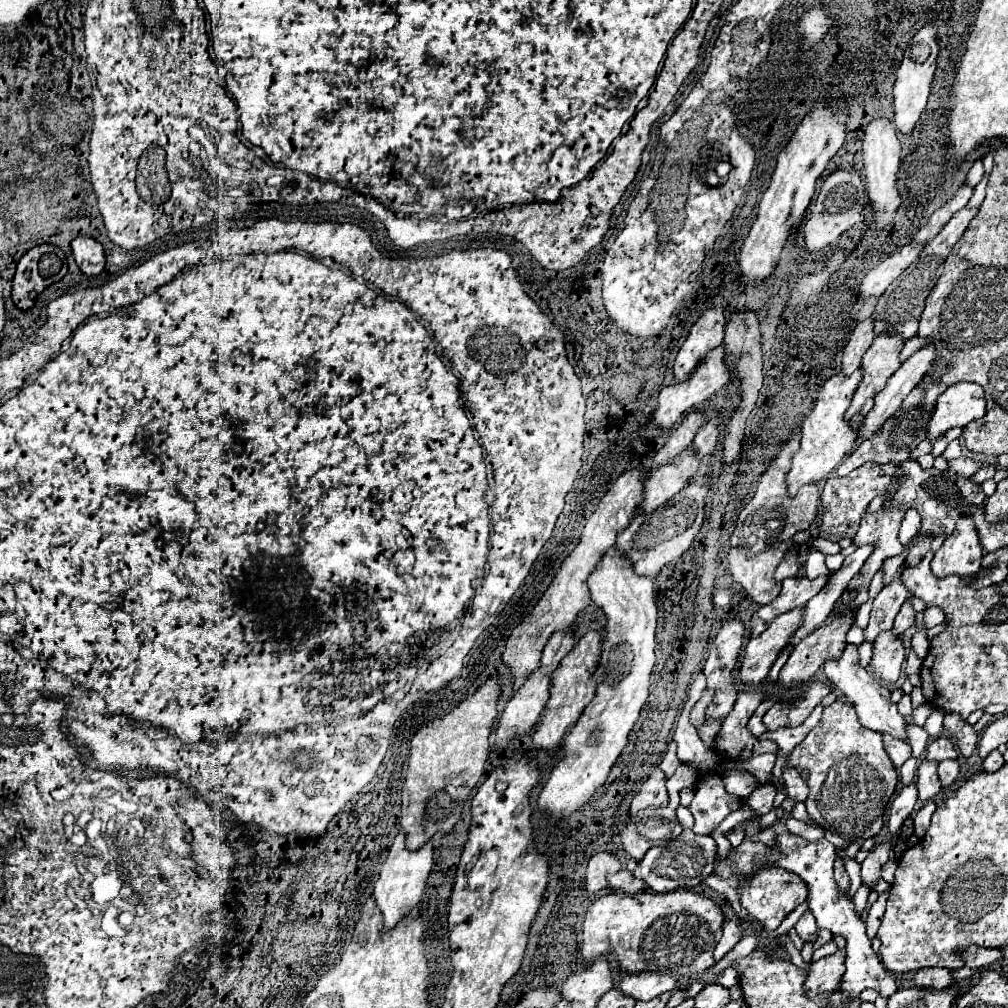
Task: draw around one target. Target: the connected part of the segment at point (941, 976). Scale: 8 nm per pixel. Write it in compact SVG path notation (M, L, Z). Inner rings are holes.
M927 967L927 969L919 969L915 971L913 975L913 983L921 989L931 989L931 991L937 991L937 989L945 989L949 987L953 981L951 977L951 971L949 969L939 969L939 967Z

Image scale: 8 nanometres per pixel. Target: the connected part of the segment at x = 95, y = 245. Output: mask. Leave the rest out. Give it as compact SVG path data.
M79 235L71 241L73 257L85 275L99 275L105 267L105 253L99 241L87 235Z

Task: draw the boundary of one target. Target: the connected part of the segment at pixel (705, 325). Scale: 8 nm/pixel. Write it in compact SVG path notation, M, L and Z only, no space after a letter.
M709 309L705 311L697 323L691 327L687 341L677 353L675 359L675 379L677 381L687 381L691 371L701 363L707 351L715 349L717 345L723 343L723 333L725 333L725 317L723 309Z

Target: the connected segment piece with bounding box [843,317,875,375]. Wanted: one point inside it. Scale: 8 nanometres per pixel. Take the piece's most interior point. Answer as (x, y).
(862, 335)

